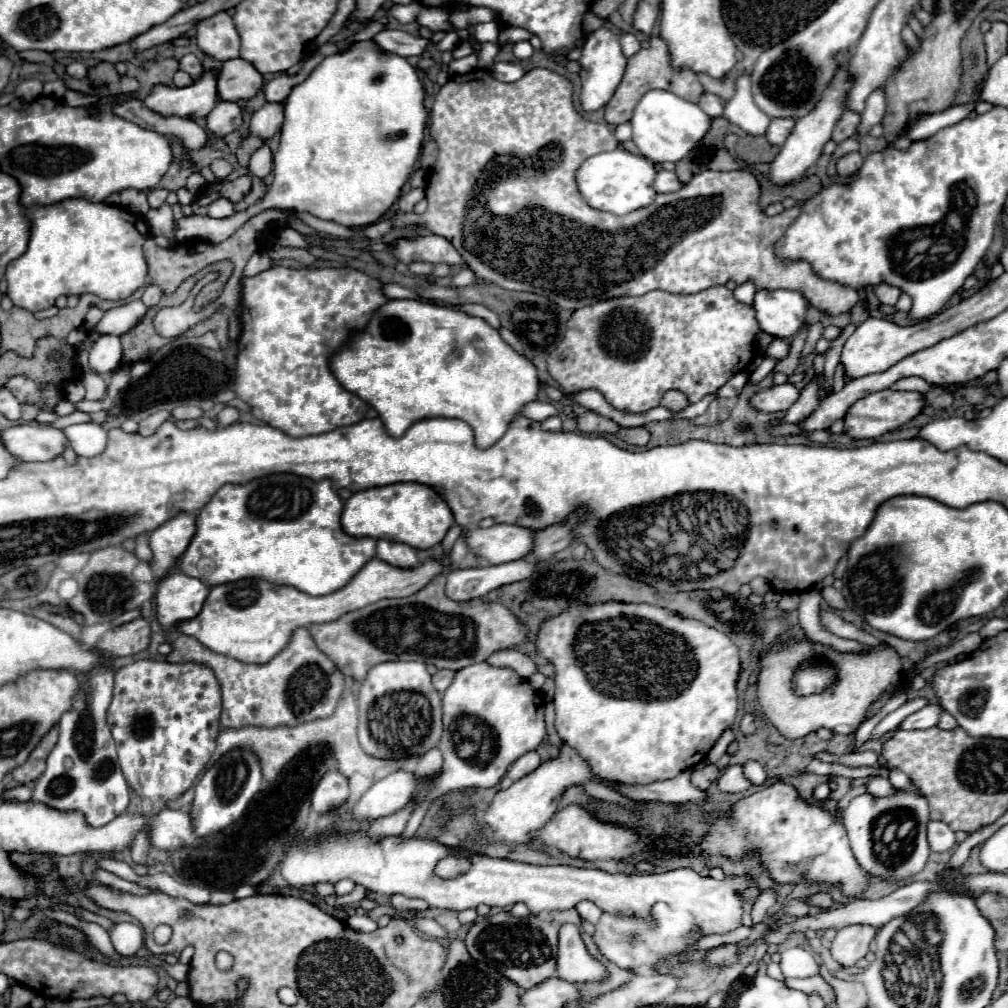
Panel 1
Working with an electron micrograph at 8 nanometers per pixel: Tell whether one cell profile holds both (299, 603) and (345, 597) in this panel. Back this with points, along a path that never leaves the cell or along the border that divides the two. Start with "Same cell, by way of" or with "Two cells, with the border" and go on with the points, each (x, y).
Same cell, by way of (322, 602)

